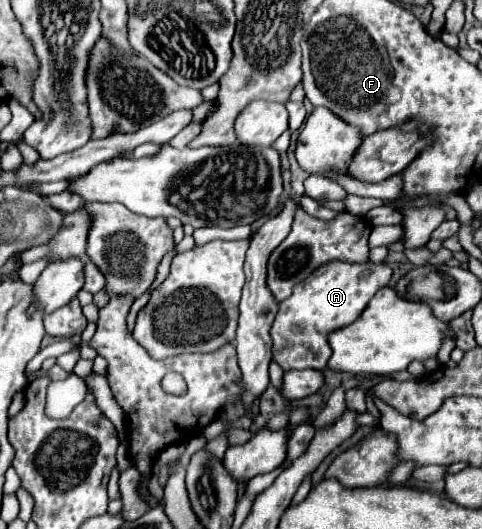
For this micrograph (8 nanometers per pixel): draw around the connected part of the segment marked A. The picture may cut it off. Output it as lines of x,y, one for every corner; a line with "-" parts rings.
329,262
315,270
309,278
299,282
289,298
279,302
279,312
271,326
273,340
273,362
277,362
285,372
289,370
325,370
331,348
327,336
351,322
355,322
369,298
383,288
391,278
391,268
387,264
349,264
349,262

